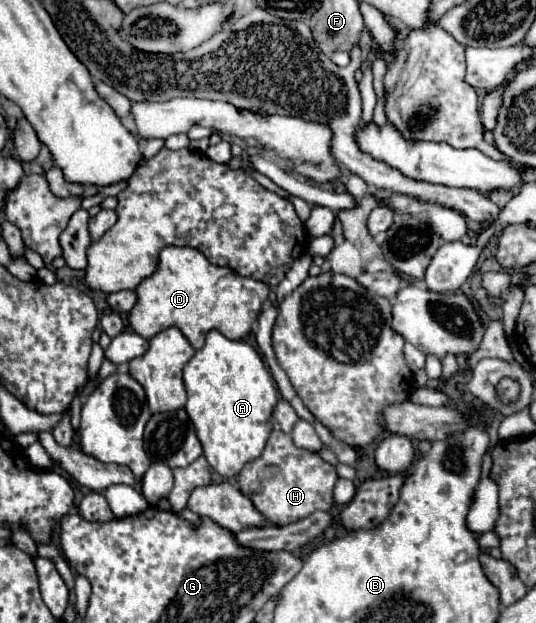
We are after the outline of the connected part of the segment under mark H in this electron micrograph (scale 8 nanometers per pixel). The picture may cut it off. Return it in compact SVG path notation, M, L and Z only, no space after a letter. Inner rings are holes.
M273 431L263 455L243 467L239 489L273 525L289 525L309 517L317 509L327 511L333 505L333 485L337 479L333 465L325 463L317 453L295 447L291 435Z

